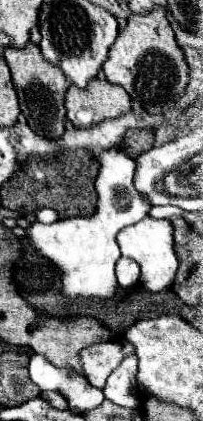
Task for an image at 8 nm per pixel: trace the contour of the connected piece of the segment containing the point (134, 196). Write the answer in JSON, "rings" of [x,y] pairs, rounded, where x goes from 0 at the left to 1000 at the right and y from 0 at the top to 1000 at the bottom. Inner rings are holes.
{"rings":[[[438,347],[419,356],[488,385],[488,413],[468,428],[468,456],[478,456],[468,504],[438,513],[281,523],[261,532],[172,527],[133,542],[163,589],[202,608],[281,627],[281,637],[300,641],[310,698],[330,698],[330,708],[350,713],[389,703],[409,708],[567,703],[576,679],[586,679],[567,660],[567,622],[596,608],[567,561],[596,542],[714,518],[744,494],[655,442],[665,385],[606,356],[478,352],[478,347]]]}

